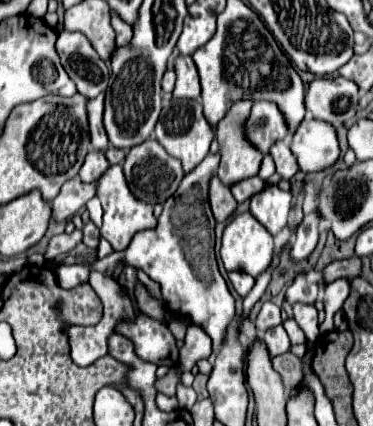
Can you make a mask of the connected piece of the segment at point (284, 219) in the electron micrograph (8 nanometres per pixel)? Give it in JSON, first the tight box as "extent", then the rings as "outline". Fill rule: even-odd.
{"extent":[250,184,292,236],"outline":[[[268,184],[260,194],[254,194],[250,202],[252,216],[272,236],[276,236],[280,230],[288,226],[290,208],[292,208],[292,194],[280,190],[276,184]]]}

